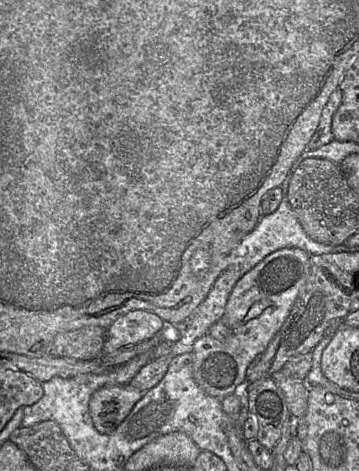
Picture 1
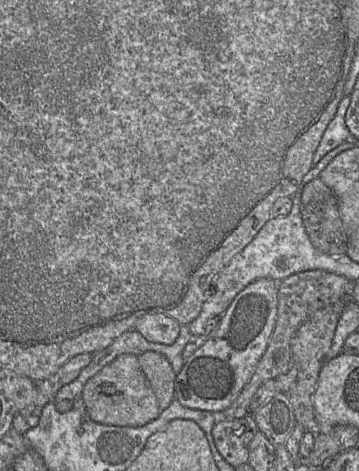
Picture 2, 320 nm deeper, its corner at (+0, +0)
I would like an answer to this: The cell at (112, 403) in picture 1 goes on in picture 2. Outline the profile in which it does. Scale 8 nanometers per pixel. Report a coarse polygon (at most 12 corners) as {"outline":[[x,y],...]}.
{"outline":[[118,356],[84,386],[89,418],[140,427],[161,412],[138,358]]}

